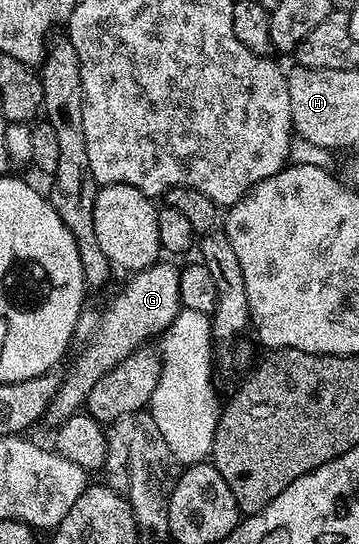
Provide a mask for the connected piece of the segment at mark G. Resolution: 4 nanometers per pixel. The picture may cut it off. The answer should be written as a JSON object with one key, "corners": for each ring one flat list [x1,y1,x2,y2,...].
{"corners":[[159,262,150,268,144,269,142,272,133,273,129,277,130,285,115,298,110,309,102,318,102,325,98,328,98,333,90,340,90,345,83,350,78,356,78,361,74,364,74,369,70,372,70,377,63,384,57,385,54,393,54,399,50,401,49,408,46,409,44,417,45,423,51,426,63,424,69,416,75,415,85,405,86,396,92,390,92,386,96,386,96,382,100,378,104,378,104,374,108,374,108,370,115,368,120,362,124,362,124,358,128,358,128,354,132,354,136,349,143,347,150,339,161,337,166,327,172,323,182,311,182,301,178,299,178,278,179,269,173,268,170,264]]}

